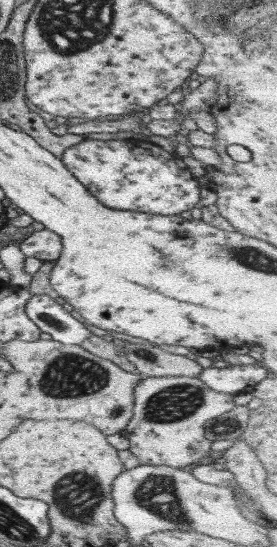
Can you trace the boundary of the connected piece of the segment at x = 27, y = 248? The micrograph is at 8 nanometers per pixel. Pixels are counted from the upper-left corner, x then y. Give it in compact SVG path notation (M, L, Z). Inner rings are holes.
M47 230L33 231L18 248L25 257L37 258L41 262L54 261L61 253L60 236Z

